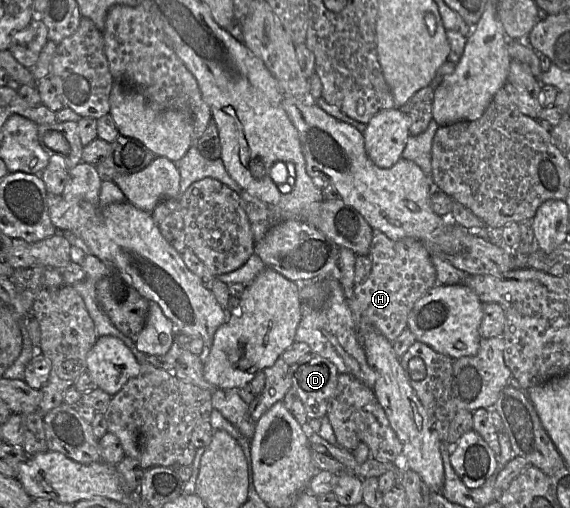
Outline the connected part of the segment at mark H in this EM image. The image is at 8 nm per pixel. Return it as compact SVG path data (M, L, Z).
M373 230L369 257L372 263L370 275L363 283L355 286L349 305L354 314L360 341L363 333L377 331L392 343L408 328L408 316L417 301L437 284L436 269L430 253L421 241L413 238L391 240L379 230Z

